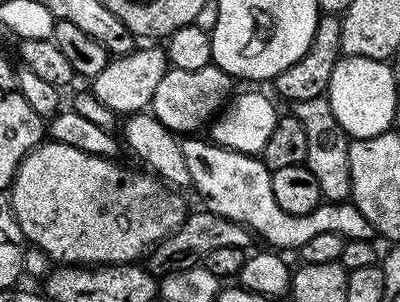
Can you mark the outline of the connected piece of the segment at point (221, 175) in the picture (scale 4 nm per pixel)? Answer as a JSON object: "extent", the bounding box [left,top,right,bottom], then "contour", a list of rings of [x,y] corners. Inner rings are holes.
{"extent":[180,135,377,251],"contour":[[[188,135],[180,141],[186,167],[190,167],[191,188],[204,196],[203,204],[208,211],[236,221],[257,238],[260,236],[268,244],[265,246],[276,251],[299,251],[314,239],[314,235],[323,235],[326,231],[334,231],[350,241],[372,241],[377,236],[374,227],[370,227],[370,219],[366,219],[366,215],[348,201],[320,203],[307,211],[295,213],[286,211],[278,199],[274,199],[270,172],[259,156],[239,153],[202,138],[200,135]]]}

